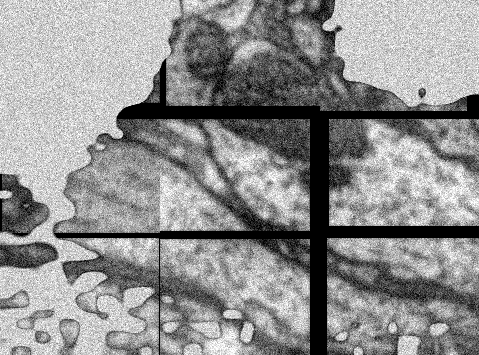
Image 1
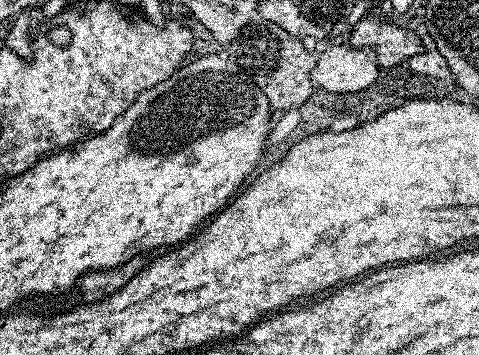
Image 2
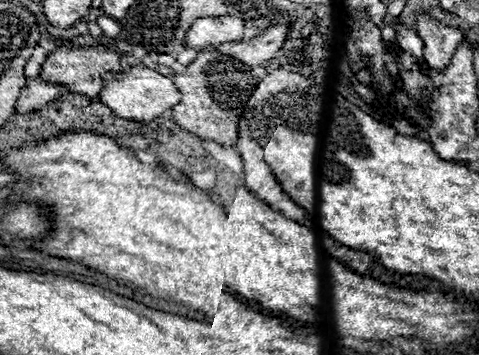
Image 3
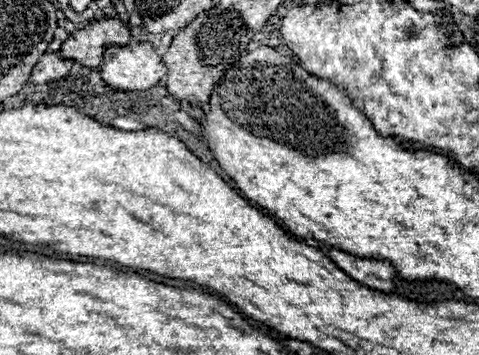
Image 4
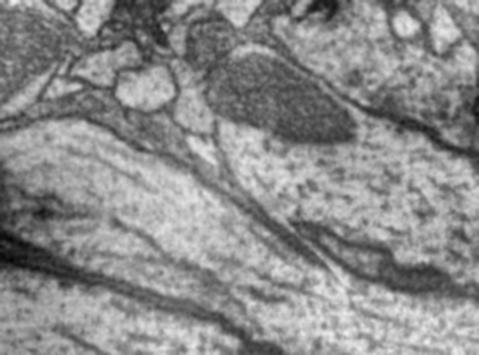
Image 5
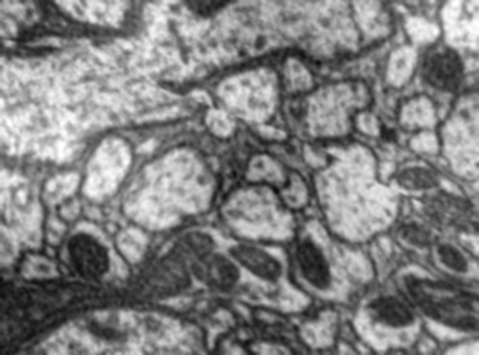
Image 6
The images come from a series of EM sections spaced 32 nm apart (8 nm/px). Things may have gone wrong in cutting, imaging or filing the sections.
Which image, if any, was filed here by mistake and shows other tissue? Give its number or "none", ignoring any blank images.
6

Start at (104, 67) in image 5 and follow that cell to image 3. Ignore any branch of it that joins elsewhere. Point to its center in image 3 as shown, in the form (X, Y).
(80, 70)

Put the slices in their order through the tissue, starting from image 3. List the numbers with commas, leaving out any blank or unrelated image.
3, 1, 5, 2, 4

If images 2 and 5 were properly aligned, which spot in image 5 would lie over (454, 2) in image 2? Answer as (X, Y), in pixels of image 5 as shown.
(37, 31)

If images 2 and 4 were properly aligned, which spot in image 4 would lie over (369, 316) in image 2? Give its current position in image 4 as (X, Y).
(110, 307)

